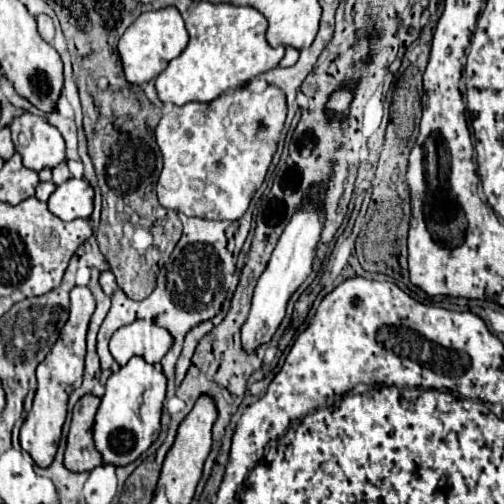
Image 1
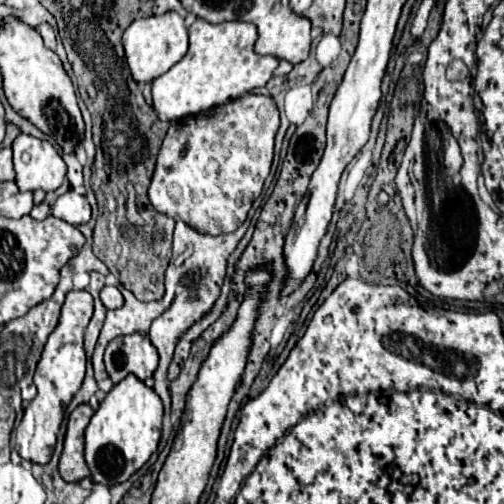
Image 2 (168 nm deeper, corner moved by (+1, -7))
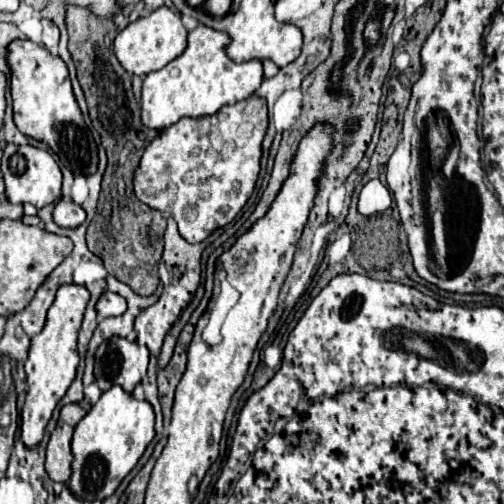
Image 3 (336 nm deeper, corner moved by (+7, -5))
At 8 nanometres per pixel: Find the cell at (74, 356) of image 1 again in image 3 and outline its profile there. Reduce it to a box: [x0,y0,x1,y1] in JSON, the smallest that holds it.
[22,284,90,448]

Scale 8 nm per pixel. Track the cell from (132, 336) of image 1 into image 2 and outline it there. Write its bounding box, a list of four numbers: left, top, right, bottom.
[104,334,158,384]

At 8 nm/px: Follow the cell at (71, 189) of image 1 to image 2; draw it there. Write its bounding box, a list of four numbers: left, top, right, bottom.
[52,190,90,224]

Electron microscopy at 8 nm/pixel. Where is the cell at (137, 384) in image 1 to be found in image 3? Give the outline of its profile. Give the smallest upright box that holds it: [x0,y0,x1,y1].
[70,386,154,500]

